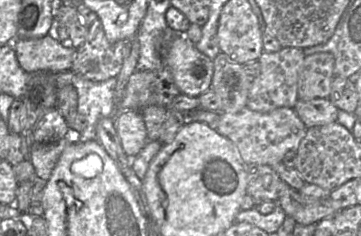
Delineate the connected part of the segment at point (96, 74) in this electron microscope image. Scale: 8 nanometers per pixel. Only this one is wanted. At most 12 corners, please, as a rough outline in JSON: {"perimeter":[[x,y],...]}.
{"perimeter":[[101,21],[88,27],[71,72],[116,78],[126,42],[110,43]]}

